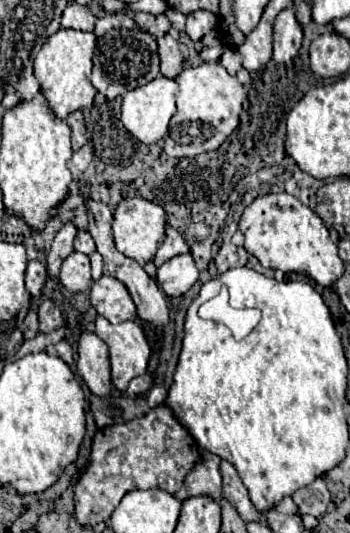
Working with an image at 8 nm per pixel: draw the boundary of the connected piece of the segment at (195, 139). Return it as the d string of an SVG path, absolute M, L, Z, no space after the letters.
M204 62L200 66L184 68L176 82L180 86L178 112L170 120L170 132L164 138L164 152L168 150L166 146L170 142L178 146L178 152L168 152L176 158L198 156L202 152L216 150L238 128L238 116L242 112L242 102L246 100L246 90L236 80L236 76L230 76L218 62Z

